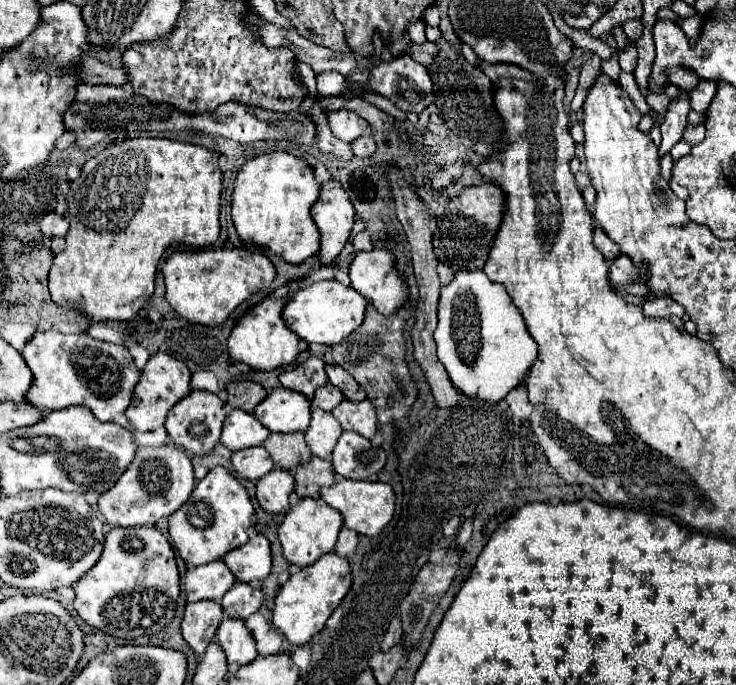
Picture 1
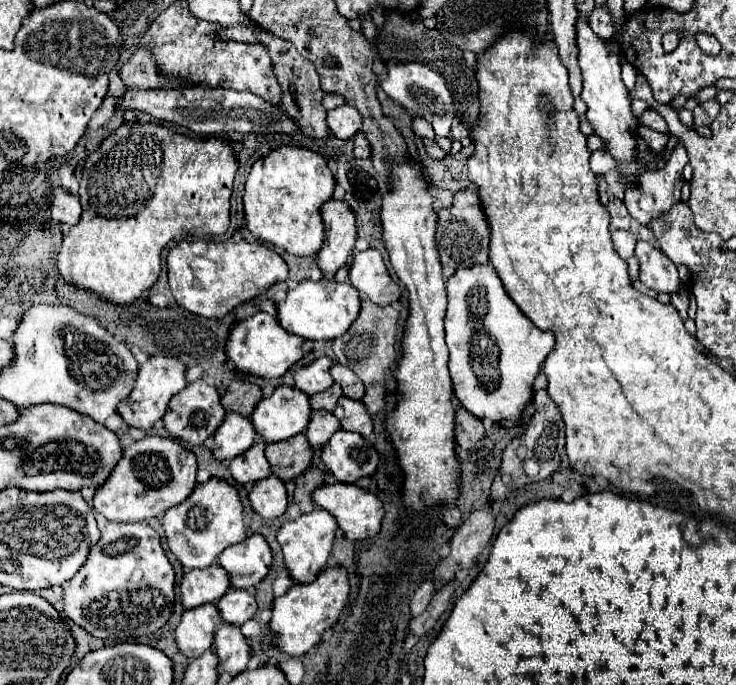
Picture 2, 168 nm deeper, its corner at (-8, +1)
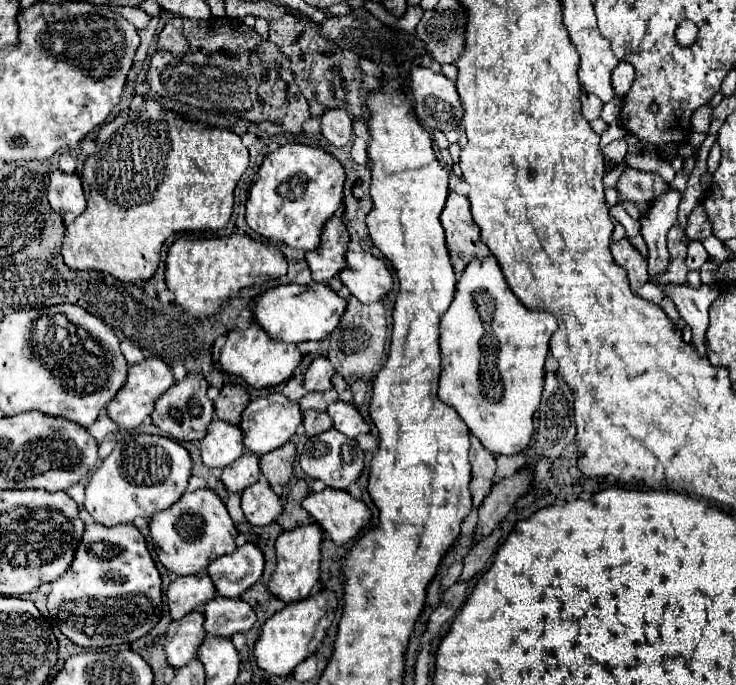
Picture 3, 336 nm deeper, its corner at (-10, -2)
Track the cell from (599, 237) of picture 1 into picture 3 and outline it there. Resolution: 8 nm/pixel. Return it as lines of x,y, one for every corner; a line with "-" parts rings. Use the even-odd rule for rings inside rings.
627,238
619,242
611,242
611,254
617,264
621,264
629,272
629,284
631,290
637,292
645,282
649,282
649,272
647,272
647,258
641,256

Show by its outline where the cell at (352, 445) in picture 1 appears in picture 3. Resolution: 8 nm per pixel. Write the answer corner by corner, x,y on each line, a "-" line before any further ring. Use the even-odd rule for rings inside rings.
331,428
315,438
309,438
303,448
299,448
299,464
301,468
317,480
323,480
327,486
331,488
339,488
339,490
347,490
351,482
357,482
363,468
365,468
365,454
359,448
357,440
341,434
339,430

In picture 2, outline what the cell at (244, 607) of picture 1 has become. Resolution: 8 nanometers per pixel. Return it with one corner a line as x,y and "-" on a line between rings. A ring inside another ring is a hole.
229,589
219,601
217,601
219,615
225,623
231,625
243,625
245,621
253,619
257,613
257,601
249,591
243,589

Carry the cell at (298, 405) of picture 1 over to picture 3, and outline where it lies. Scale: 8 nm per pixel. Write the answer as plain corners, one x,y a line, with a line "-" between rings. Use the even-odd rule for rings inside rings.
273,392
273,394
257,398
257,400
249,402
249,406
245,408
245,412
241,416
241,430
245,434
245,440
243,440
245,448
255,452
255,454
273,452
275,448
289,442
289,438
295,434
301,420
303,420
303,414
301,414
299,404
289,400
287,396
283,396
279,392

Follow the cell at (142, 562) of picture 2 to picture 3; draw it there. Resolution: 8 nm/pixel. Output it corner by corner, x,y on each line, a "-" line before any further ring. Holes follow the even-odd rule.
87,524
85,536
75,552
71,572
55,580
51,588
53,590
47,598
49,614
55,618
61,632
79,646
101,648
101,646
121,646
135,642
141,636
145,636
161,618
163,608
161,574
149,554
145,536
133,524
119,524
111,528
103,524

